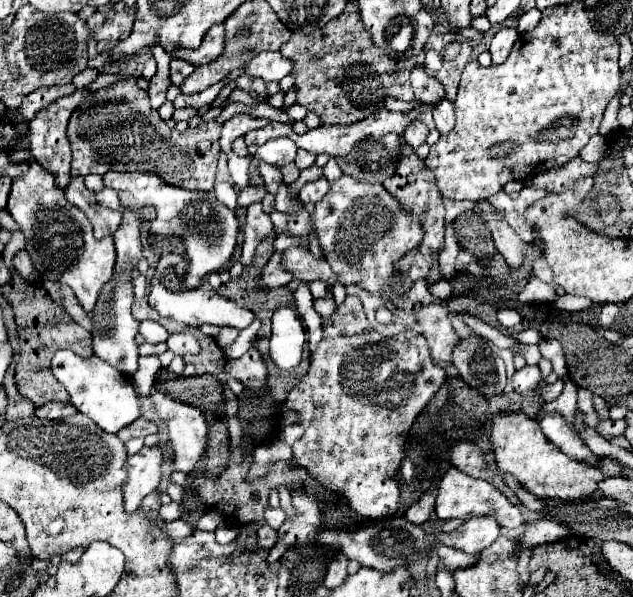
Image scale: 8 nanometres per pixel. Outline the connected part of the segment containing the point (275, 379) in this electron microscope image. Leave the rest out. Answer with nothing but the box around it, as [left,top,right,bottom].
[264,357,308,403]

